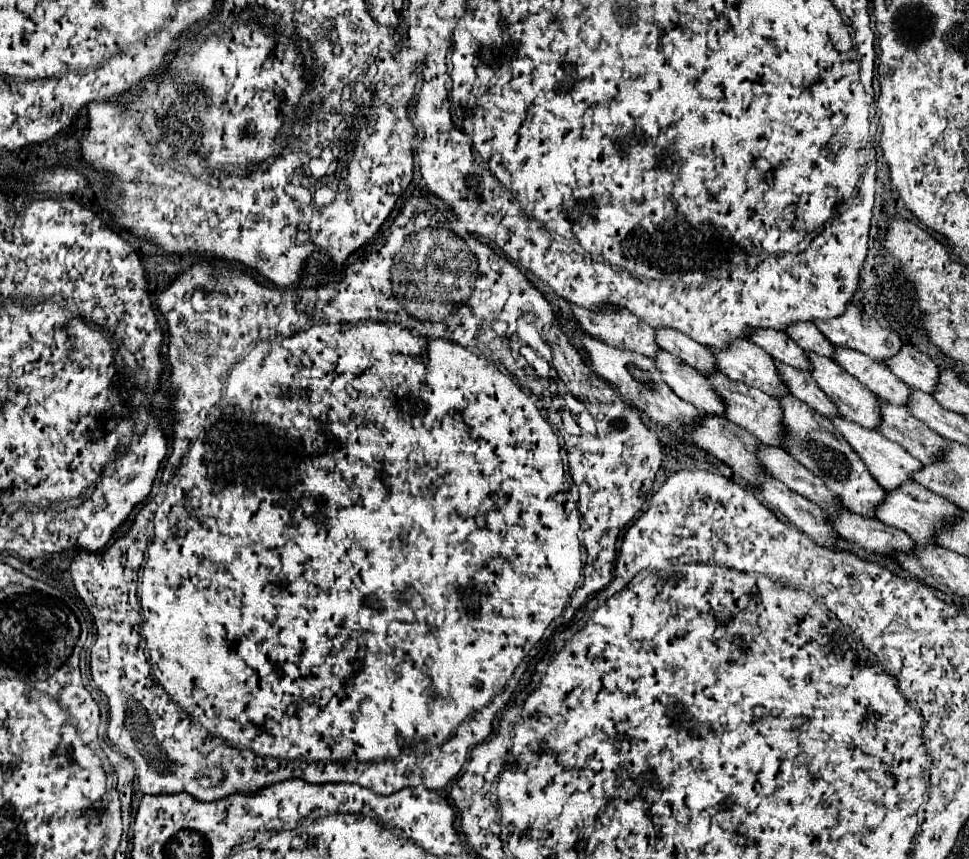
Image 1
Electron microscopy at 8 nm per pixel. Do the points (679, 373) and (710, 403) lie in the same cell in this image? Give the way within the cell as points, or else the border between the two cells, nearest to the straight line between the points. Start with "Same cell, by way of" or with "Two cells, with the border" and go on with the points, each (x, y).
Same cell, by way of (694, 389)

